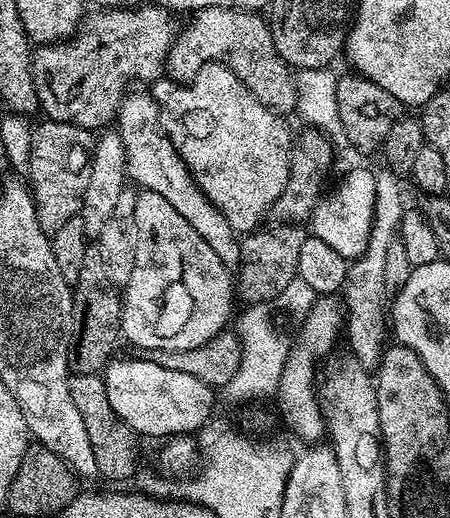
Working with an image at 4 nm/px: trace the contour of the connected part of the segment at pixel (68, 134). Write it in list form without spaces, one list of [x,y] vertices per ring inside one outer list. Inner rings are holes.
[[[49,118],[43,122],[32,127],[26,179],[36,206],[38,225],[42,225],[44,231],[54,233],[62,229],[66,221],[79,216],[80,199],[86,193],[86,185],[90,181],[94,135],[78,125]]]

